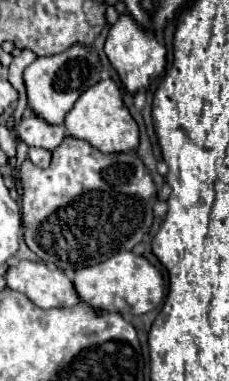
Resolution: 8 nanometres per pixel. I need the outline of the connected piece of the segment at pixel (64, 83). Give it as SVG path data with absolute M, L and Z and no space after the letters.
M75 43L63 53L37 57L25 69L25 75L23 75L25 87L27 87L27 105L33 109L35 115L43 117L47 123L55 123L55 125L63 123L65 115L71 111L79 95L101 81L99 73L101 73L99 55L95 55L89 47L79 45L79 43Z

